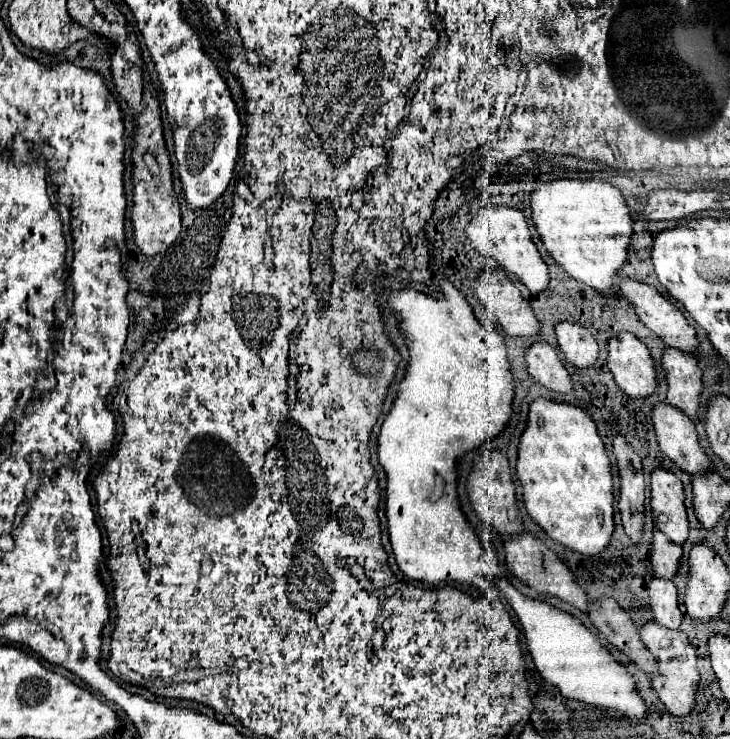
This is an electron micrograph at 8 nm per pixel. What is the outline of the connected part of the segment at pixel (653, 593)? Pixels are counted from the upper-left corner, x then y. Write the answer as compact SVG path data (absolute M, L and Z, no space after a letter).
M652 577L648 583L648 591L650 591L650 611L654 613L654 621L666 629L678 629L680 621L682 621L682 613L678 609L678 591L676 591L674 583L670 579Z

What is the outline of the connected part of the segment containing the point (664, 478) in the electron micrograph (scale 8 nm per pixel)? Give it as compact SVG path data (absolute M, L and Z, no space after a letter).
M662 467L650 473L650 507L654 525L674 543L688 539L688 519L684 507L684 491L680 479Z

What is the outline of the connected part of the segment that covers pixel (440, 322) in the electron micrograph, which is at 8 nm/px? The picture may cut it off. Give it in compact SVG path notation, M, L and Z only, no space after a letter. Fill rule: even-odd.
M446 279L440 281L444 299L428 297L420 291L388 291L388 303L398 315L400 333L408 345L410 359L406 375L398 385L394 405L386 415L380 433L376 455L378 463L386 471L386 519L390 545L396 557L400 571L416 581L440 583L440 581L458 581L470 583L474 577L496 579L498 561L486 555L484 545L476 537L474 529L468 525L460 511L456 495L456 459L496 437L510 419L514 383L510 373L510 363L506 357L504 337L484 325L474 317L472 307L464 295ZM436 479L442 479L444 489L440 497L434 497Z

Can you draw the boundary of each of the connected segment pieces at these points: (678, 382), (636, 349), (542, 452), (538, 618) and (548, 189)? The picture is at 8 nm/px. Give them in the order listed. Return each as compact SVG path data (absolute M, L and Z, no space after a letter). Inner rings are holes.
M666 347L662 355L662 367L666 371L666 403L682 409L688 417L698 411L698 399L702 391L702 371L698 361L690 353Z
M624 331L608 341L608 369L616 385L630 397L648 397L656 391L656 369L648 347Z
M534 399L530 403L526 429L518 445L516 475L522 485L522 497L528 515L558 543L574 549L582 555L596 555L606 549L614 531L614 495L610 459L604 451L604 443L596 433L594 421L580 409L568 403L556 403L548 399Z
M504 585L500 589L508 597L510 607L522 623L528 653L532 655L538 673L550 685L558 687L564 697L604 709L614 709L628 719L642 719L648 713L642 697L634 689L632 675L626 673L626 669L608 653L608 649L580 619L560 609L554 609L548 603L534 601L518 593L518 589L514 589L512 585L510 589L504 589Z
M562 177L554 181L536 181L530 193L530 205L532 221L546 251L564 271L576 281L602 291L606 297L618 293L616 271L626 261L632 233L632 217L620 189L602 179Z

